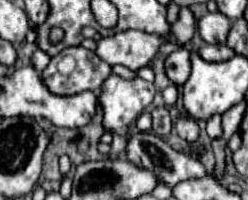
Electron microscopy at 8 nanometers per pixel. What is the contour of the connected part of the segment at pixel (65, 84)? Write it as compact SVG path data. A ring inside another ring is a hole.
M73 47L73 49L65 49L57 57L53 57L41 77L51 93L73 95L73 93L81 93L81 91L99 89L101 83L109 75L111 75L111 65L105 65L105 61L101 61L93 51L89 51L85 47ZM63 55L71 55L77 61L73 73L69 73L69 75L63 75L57 69Z

